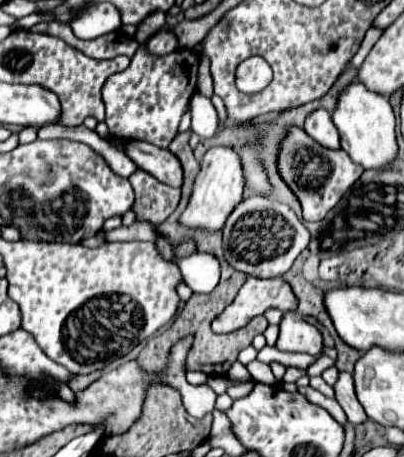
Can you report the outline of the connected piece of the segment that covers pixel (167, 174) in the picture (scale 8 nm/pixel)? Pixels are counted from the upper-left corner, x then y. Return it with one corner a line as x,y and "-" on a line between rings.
139,139
125,141
123,149
135,161
135,165
139,169
147,171
157,181
161,181
169,187
181,187
183,169
181,169
179,159
169,149
161,149
157,145
151,145
151,143
139,141

